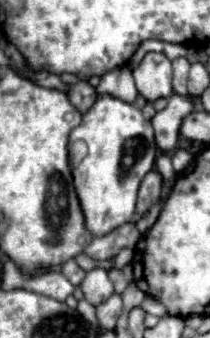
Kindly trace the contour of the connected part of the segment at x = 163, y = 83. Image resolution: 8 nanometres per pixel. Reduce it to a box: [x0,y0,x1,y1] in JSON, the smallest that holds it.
[134,54,172,102]

